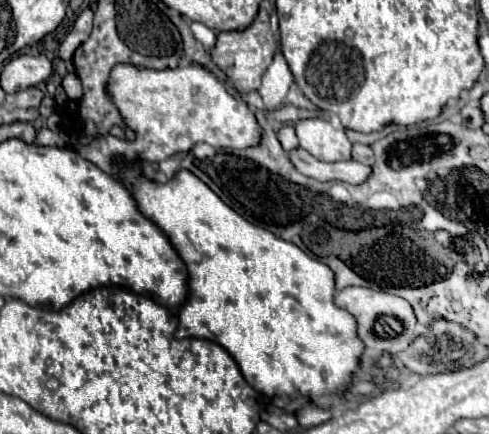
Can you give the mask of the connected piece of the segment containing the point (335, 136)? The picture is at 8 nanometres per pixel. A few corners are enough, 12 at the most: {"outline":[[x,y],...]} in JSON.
{"outline":[[327,119],[295,123],[299,145],[321,161],[351,159],[351,141]]}

